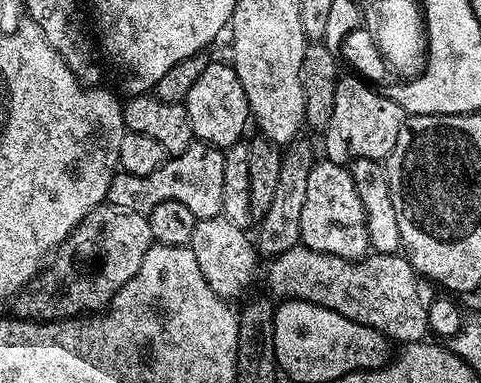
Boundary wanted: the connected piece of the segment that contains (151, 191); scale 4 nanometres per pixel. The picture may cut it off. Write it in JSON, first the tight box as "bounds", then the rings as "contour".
{"bounds":[108,142,225,220],"contour":[[[194,142],[187,146],[185,152],[169,156],[159,170],[146,176],[127,174],[118,171],[109,187],[108,203],[123,210],[150,213],[161,202],[183,202],[197,220],[206,220],[221,215],[223,206],[223,162],[225,154],[222,149]]]}

